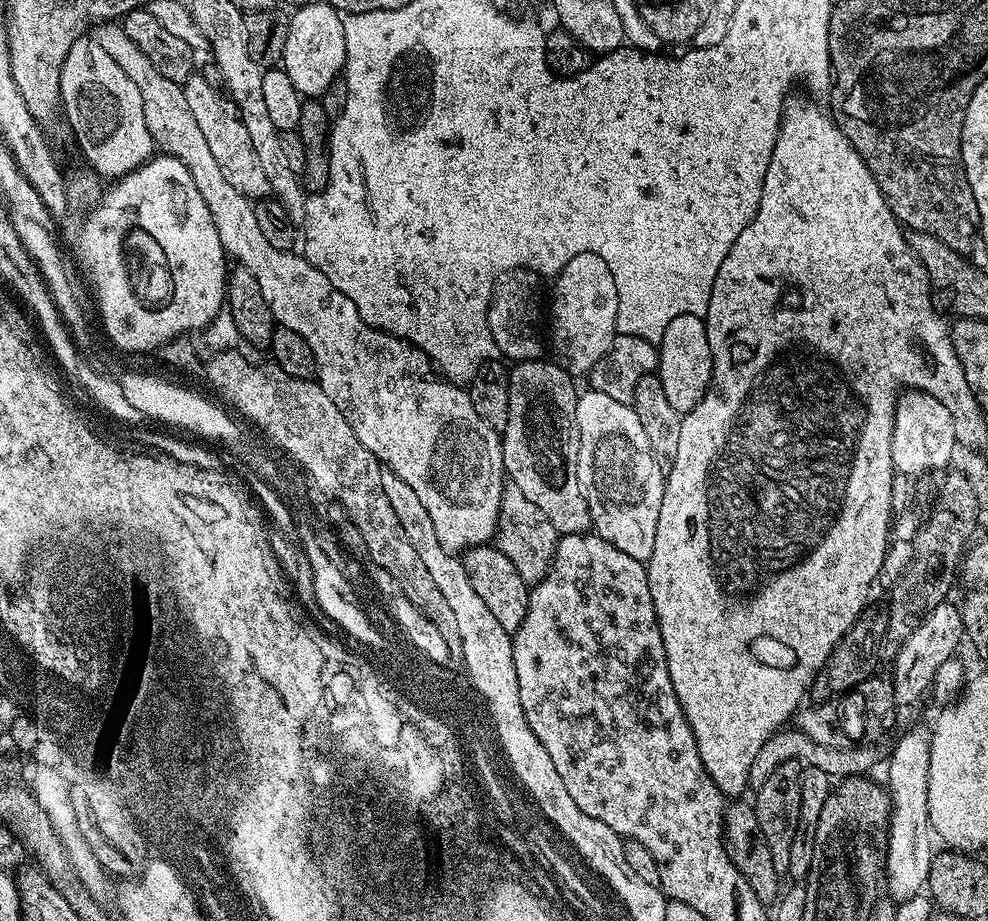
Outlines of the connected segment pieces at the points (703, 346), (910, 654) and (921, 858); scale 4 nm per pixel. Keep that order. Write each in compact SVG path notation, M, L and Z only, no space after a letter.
M682 314L666 326L666 334L662 334L658 345L658 375L662 390L666 390L666 398L674 410L683 414L702 402L712 383L712 355L710 338L706 338L706 326L701 317Z
M952 602L934 606L934 610L928 612L919 626L910 635L903 637L904 645L896 652L896 661L892 664L890 676L897 705L918 703L923 698L924 691L927 693L933 687L938 668L957 655L956 647L964 639L964 623L959 607L955 603L952 605Z
M916 728L904 733L895 744L888 764L886 791L891 797L892 815L888 817L886 892L896 902L921 895L930 878L930 862L934 855L934 836L928 822L930 740L925 729Z

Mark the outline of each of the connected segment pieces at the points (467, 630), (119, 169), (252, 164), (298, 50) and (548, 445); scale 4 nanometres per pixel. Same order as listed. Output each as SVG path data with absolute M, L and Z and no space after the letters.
M382 471L382 490L386 490L386 499L394 509L398 522L402 522L402 530L406 530L406 538L418 550L418 558L426 570L430 570L430 578L438 585L438 591L446 597L450 610L454 610L454 619L458 622L458 634L462 634L462 661L463 671L472 680L473 687L478 694L484 692L488 703L488 714L492 724L497 730L499 747L504 748L504 756L508 759L511 775L523 780L550 780L550 782L562 782L558 770L554 770L554 762L550 762L550 754L546 754L546 748L530 730L530 726L524 717L524 711L520 705L518 694L518 674L514 670L514 654L512 653L512 638L502 630L498 618L490 614L486 602L478 598L474 586L470 586L470 578L464 569L464 561L459 555L447 552L438 542L438 533L434 531L434 522L426 506L418 499L406 482L402 482L394 473Z
M81 38L70 46L66 62L62 62L60 75L60 103L63 115L68 115L68 124L76 135L76 144L85 156L87 167L101 178L119 178L130 174L138 166L152 159L154 145L152 135L146 126L146 114L142 114L142 94L138 86L124 73L122 66L96 44L95 39Z
M193 74L182 87L186 94L186 103L190 106L190 114L194 114L194 119L198 122L202 135L206 137L206 143L210 146L210 151L214 154L222 175L226 177L226 182L230 182L234 190L244 193L249 198L267 197L272 187L266 180L266 174L258 162L258 154L254 154L250 134L246 134L246 126L242 126L240 115L222 95L221 89L208 84L207 78L200 74Z
M310 2L291 13L282 67L301 97L321 97L326 88L343 73L346 61L344 21L331 3Z
M522 360L511 365L510 410L502 430L504 471L511 484L550 518L554 530L560 536L569 536L592 528L590 506L578 486L578 388L572 385L573 377L567 368L549 360Z

